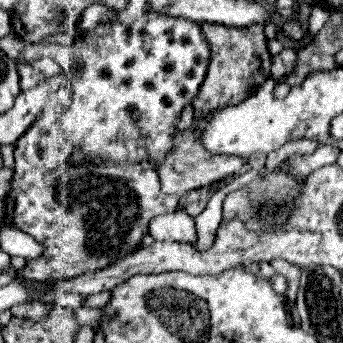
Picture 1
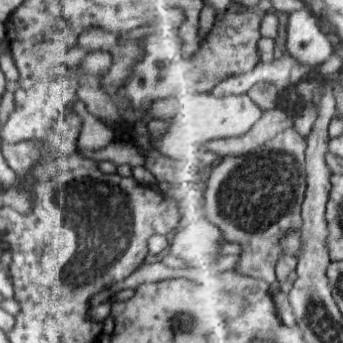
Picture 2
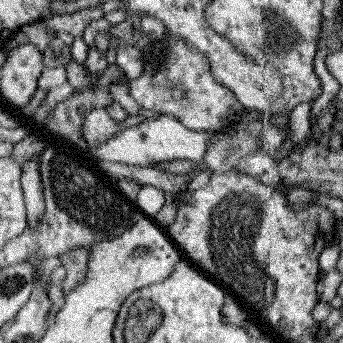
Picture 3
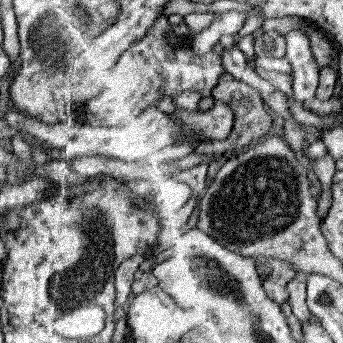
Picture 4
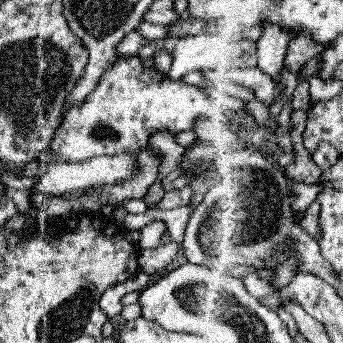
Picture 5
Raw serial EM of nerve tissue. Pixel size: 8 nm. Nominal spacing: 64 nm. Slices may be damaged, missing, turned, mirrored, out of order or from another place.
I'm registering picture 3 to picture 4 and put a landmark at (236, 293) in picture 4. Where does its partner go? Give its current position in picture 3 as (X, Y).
(108, 276)

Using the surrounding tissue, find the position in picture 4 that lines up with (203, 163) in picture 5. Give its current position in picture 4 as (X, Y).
(222, 134)

